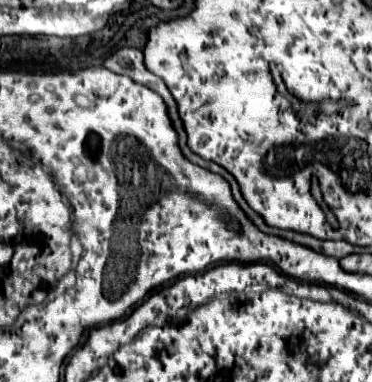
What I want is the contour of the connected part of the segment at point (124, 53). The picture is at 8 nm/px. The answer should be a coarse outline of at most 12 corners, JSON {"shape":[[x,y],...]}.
{"shape":[[124,47],[104,67],[156,91],[172,117],[178,105],[166,83],[148,71],[140,49]]}

